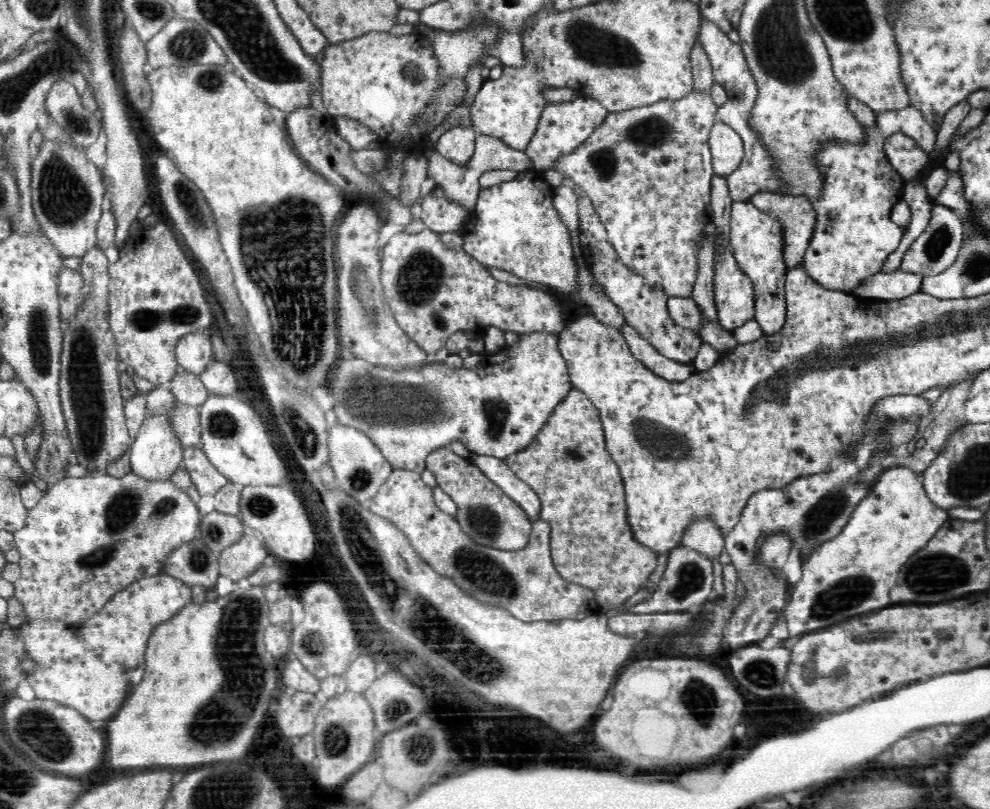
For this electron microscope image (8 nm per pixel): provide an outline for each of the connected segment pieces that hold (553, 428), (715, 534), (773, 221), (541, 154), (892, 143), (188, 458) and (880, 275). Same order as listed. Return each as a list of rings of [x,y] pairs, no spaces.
[[[572,388],[571,392],[566,395],[566,398],[562,400],[556,408],[552,411],[550,420],[548,420],[544,429],[541,430],[535,436],[534,442],[524,449],[522,452],[518,452],[512,456],[508,456],[503,461],[511,468],[511,471],[521,481],[524,481],[528,486],[532,487],[532,490],[538,495],[540,499],[541,509],[539,512],[539,519],[550,523],[550,549],[551,559],[554,562],[555,569],[559,571],[560,576],[567,579],[568,582],[585,586],[592,589],[595,594],[595,600],[599,604],[599,609],[603,612],[606,610],[612,610],[624,603],[626,598],[630,598],[632,594],[638,592],[638,588],[642,588],[642,580],[646,580],[656,568],[656,553],[650,550],[647,546],[644,546],[642,542],[635,538],[634,531],[631,529],[630,523],[627,521],[627,503],[626,503],[626,491],[623,483],[623,477],[619,473],[618,465],[612,460],[610,453],[607,451],[607,443],[605,442],[605,436],[603,426],[601,425],[601,418],[599,412],[594,406],[594,403],[582,392],[576,388]]]
[[[700,518],[686,528],[680,545],[694,549],[712,560],[719,558],[724,550],[725,542],[723,534],[713,520]]]
[[[749,204],[733,205],[729,226],[731,227],[730,247],[737,268],[740,268],[740,272],[744,273],[753,284],[754,319],[764,333],[774,334],[783,327],[787,316],[785,228],[772,213]]]
[[[590,97],[572,100],[572,102],[552,102],[544,109],[539,122],[539,132],[523,150],[532,160],[533,169],[540,171],[555,170],[561,159],[570,157],[582,144],[586,144],[591,136],[606,122],[610,112]]]
[[[902,133],[885,139],[884,152],[891,166],[906,180],[918,178],[928,163],[928,154],[924,149]]]
[[[200,446],[186,447],[183,450],[183,469],[189,472],[191,478],[188,494],[192,494],[196,502],[206,494],[214,495],[229,481],[228,477],[212,466]]]
[[[900,267],[887,273],[880,271],[872,273],[866,278],[864,286],[852,290],[851,294],[886,301],[903,299],[919,291],[922,277],[922,274],[901,272]]]

